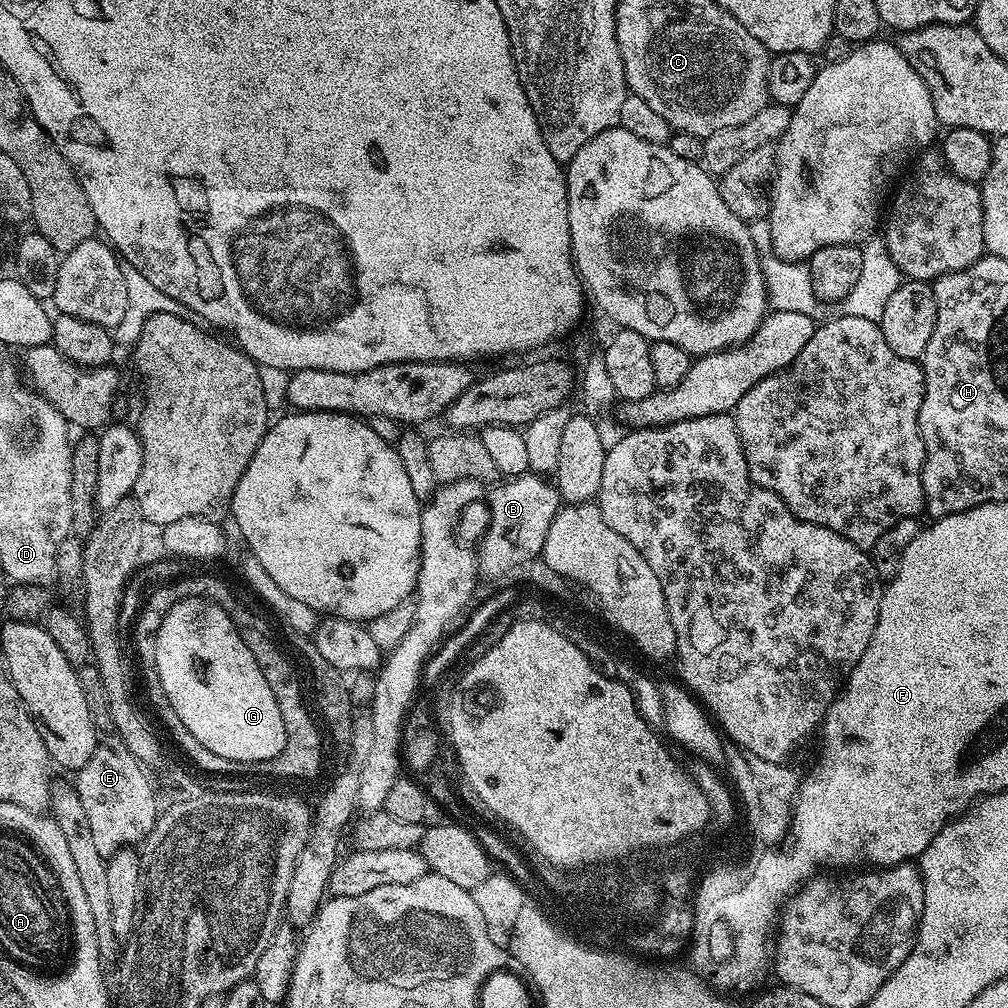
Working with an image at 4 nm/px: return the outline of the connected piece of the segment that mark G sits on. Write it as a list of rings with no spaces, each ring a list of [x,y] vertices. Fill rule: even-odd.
[[[184,596],[160,617],[156,635],[156,669],[162,690],[174,706],[174,714],[182,718],[182,726],[198,738],[218,758],[233,759],[247,766],[267,765],[284,750],[287,732],[279,703],[274,702],[270,685],[258,668],[254,656],[246,648],[241,629],[213,600],[202,596]]]

